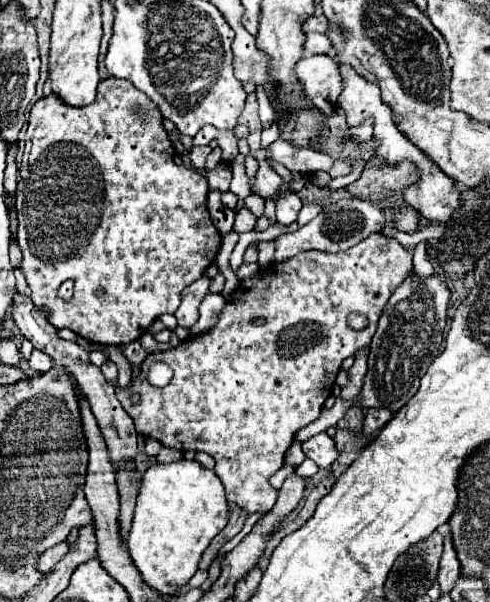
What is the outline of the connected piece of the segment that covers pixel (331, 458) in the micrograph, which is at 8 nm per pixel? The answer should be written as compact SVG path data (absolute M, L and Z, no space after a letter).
M320 433L308 441L302 443L302 451L306 453L306 457L310 457L312 461L316 461L316 465L320 469L328 469L336 463L338 459L338 449L334 445L334 439L330 439L326 433Z

